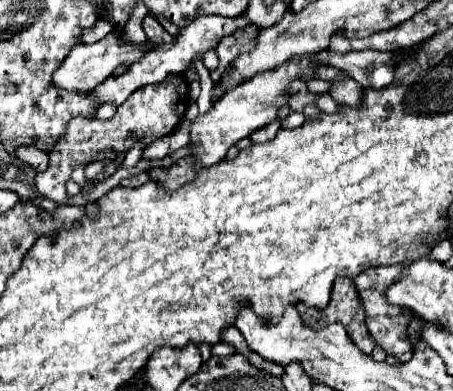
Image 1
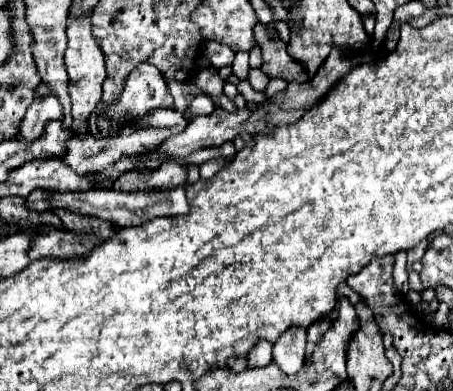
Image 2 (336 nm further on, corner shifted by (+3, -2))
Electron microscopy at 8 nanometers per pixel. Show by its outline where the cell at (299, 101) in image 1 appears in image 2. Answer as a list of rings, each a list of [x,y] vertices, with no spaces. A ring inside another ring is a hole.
[[[251,69],[247,81],[251,83],[251,87],[253,87],[255,91],[265,91],[265,89],[267,89],[267,83],[269,83],[269,77],[267,77],[261,69]]]

